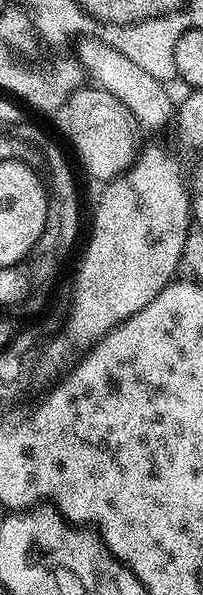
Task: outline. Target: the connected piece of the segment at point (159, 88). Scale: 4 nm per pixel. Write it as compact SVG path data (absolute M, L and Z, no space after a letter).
M87 37L78 42L78 49L75 57L79 64L85 68L88 74L100 88L110 92L117 97L121 103L126 105L132 112L140 132L144 134L155 133L161 130L175 113L175 103L166 89L168 87L162 80L159 80L144 72L135 61L130 61L123 53L119 53L114 47L107 46L97 37Z

